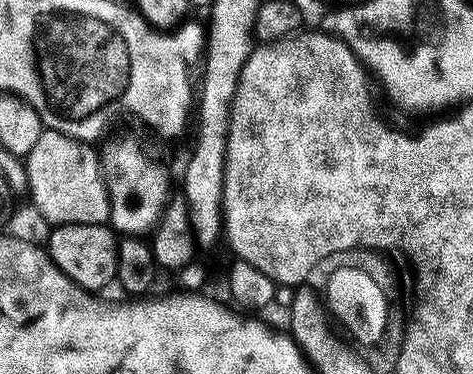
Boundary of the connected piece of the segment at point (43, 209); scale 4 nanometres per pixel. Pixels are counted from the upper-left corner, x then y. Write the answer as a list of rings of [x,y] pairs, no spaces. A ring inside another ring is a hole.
[[[52,130],[42,131],[39,142],[31,146],[28,156],[24,157],[25,173],[29,178],[28,195],[31,204],[39,210],[50,226],[58,224],[103,224],[108,225],[109,219],[109,186],[105,182],[105,174],[99,159],[98,149],[88,148],[88,143],[63,132]]]

